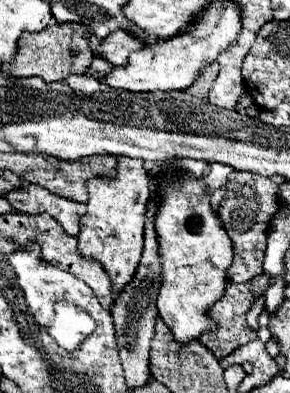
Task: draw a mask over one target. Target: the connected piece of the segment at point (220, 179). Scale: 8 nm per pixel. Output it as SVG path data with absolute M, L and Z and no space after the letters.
M219 163L211 165L209 173L203 177L205 183L207 183L207 187L209 187L209 193L213 193L217 187L223 187L227 183L227 177L231 173L233 173L233 169L229 165L219 165Z

